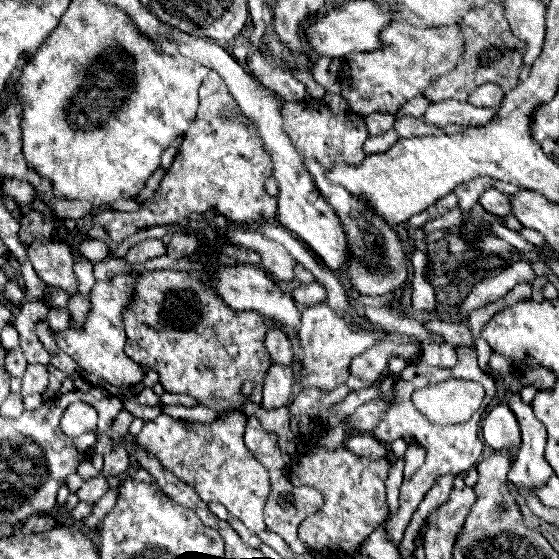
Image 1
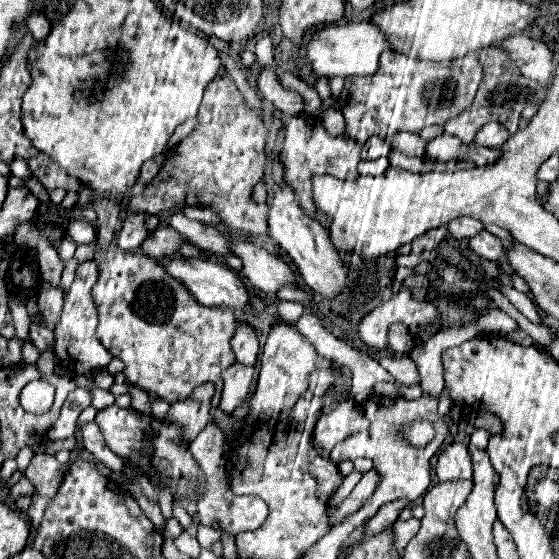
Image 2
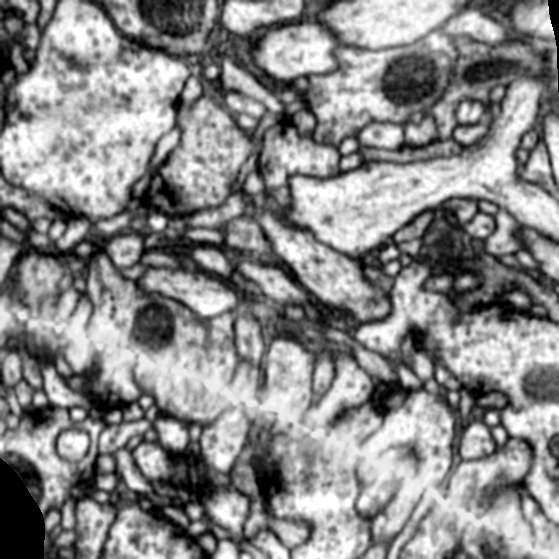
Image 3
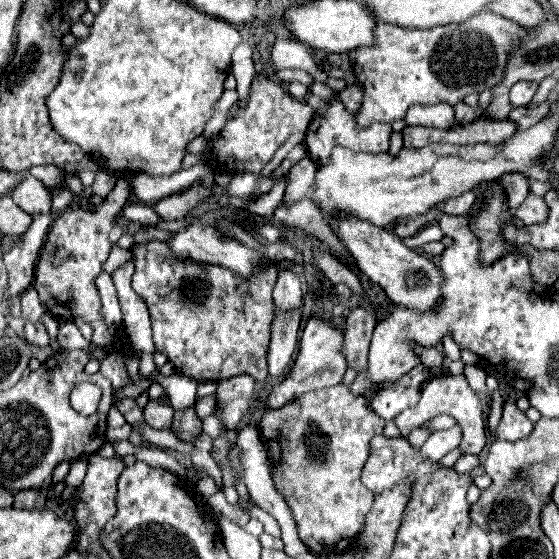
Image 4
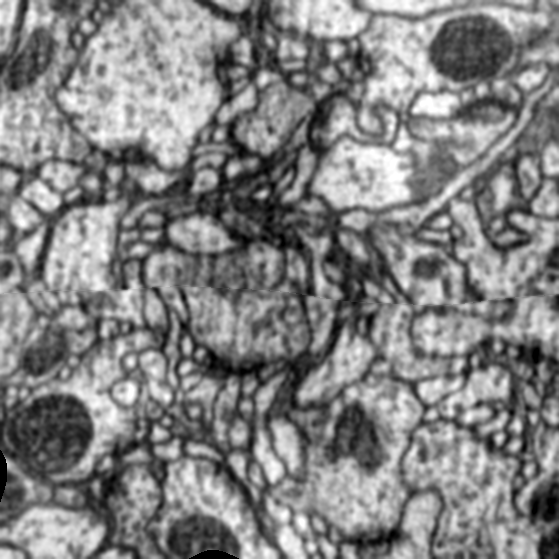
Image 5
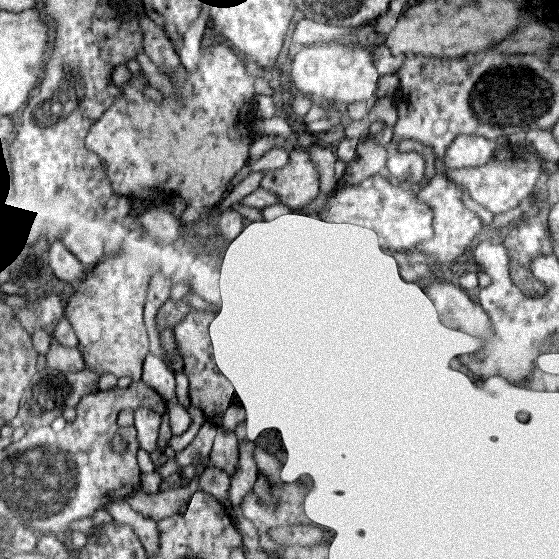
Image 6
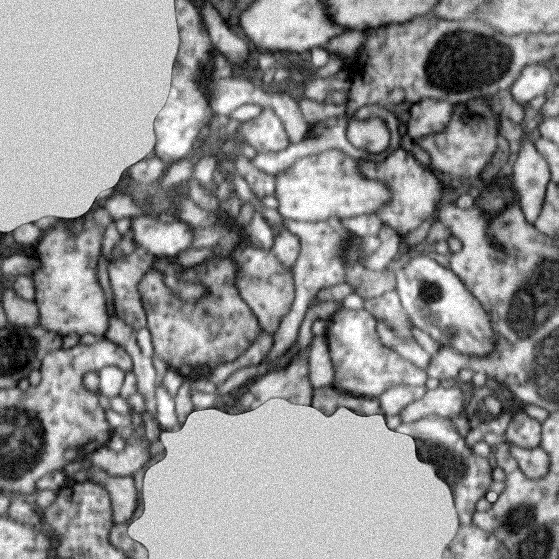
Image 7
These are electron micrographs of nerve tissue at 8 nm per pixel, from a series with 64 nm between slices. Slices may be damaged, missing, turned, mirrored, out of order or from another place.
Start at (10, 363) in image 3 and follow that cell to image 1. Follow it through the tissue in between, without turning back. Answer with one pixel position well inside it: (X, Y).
(16, 362)

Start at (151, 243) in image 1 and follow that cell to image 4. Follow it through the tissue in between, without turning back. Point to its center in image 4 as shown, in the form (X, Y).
(176, 208)

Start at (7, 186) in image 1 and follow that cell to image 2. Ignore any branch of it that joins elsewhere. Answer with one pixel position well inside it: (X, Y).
(19, 168)

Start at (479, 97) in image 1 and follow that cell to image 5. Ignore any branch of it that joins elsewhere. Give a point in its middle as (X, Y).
(530, 78)

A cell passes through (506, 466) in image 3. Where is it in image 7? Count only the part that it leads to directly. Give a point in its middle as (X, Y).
(531, 517)

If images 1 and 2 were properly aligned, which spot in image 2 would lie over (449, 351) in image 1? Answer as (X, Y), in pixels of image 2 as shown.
(413, 383)

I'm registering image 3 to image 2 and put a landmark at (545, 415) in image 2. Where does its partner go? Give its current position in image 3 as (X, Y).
(556, 384)

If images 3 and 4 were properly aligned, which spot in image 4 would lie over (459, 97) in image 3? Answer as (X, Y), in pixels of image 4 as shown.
(512, 79)

